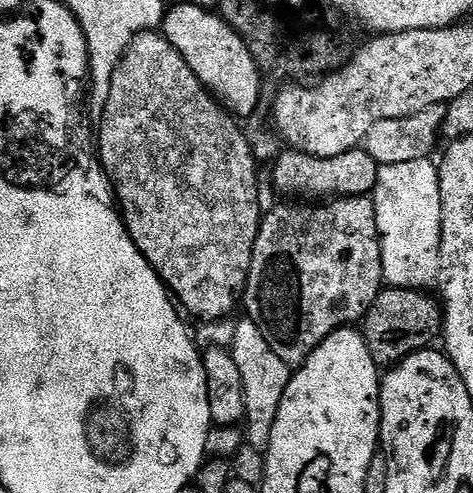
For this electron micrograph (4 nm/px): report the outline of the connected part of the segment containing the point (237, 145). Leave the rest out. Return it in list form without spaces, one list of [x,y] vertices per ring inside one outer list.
[[[159,30],[143,32],[133,38],[133,42],[118,57],[115,73],[106,88],[107,101],[101,109],[101,126],[97,129],[97,155],[103,163],[103,171],[113,189],[114,199],[121,209],[121,219],[127,225],[127,233],[133,238],[139,253],[151,263],[155,273],[166,284],[167,291],[181,305],[184,313],[192,312],[199,322],[228,319],[232,315],[230,312],[235,307],[240,307],[243,291],[247,289],[247,279],[253,262],[253,246],[257,242],[259,223],[265,215],[258,206],[261,166],[255,161],[255,152],[251,149],[246,134],[239,129],[240,121],[208,92],[197,74],[189,70],[189,62],[185,62],[185,58],[177,54],[177,50]]]

